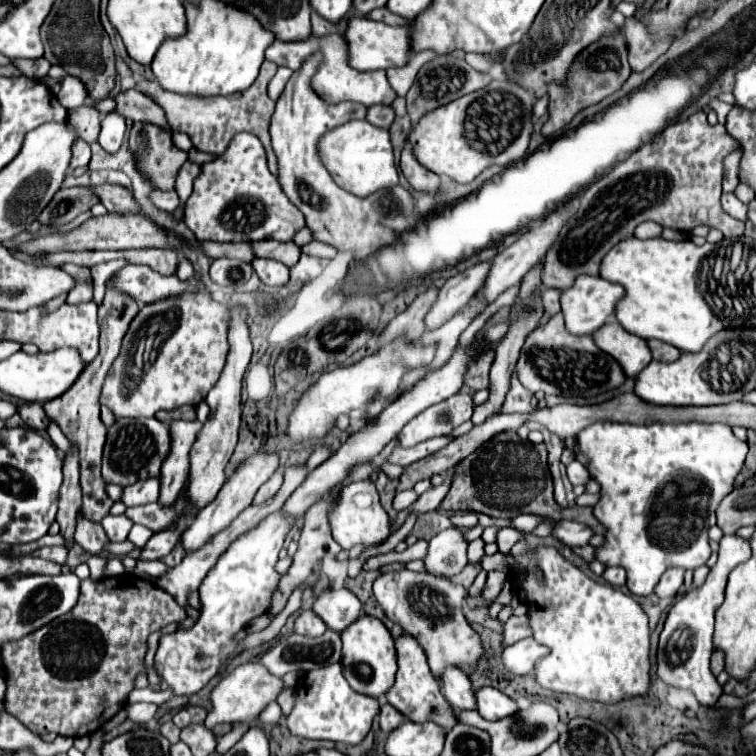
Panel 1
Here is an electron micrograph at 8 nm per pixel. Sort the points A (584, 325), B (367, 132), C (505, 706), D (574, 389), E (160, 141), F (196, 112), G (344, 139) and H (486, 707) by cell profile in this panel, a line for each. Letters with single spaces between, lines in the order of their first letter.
A
B G
C H
D
E
F

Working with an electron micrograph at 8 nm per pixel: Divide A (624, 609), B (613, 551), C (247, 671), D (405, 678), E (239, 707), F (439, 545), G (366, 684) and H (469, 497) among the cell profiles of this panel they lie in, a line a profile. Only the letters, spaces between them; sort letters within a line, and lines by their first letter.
A
B
C E
D
F
G
H

